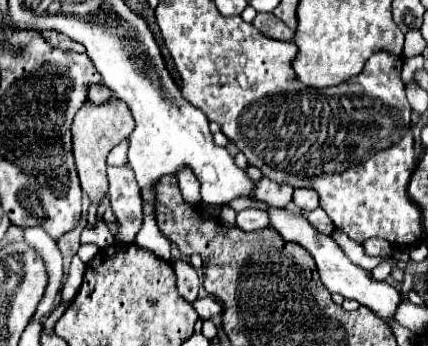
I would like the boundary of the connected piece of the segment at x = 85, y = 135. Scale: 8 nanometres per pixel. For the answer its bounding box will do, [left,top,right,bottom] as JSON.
[72,97,134,205]

